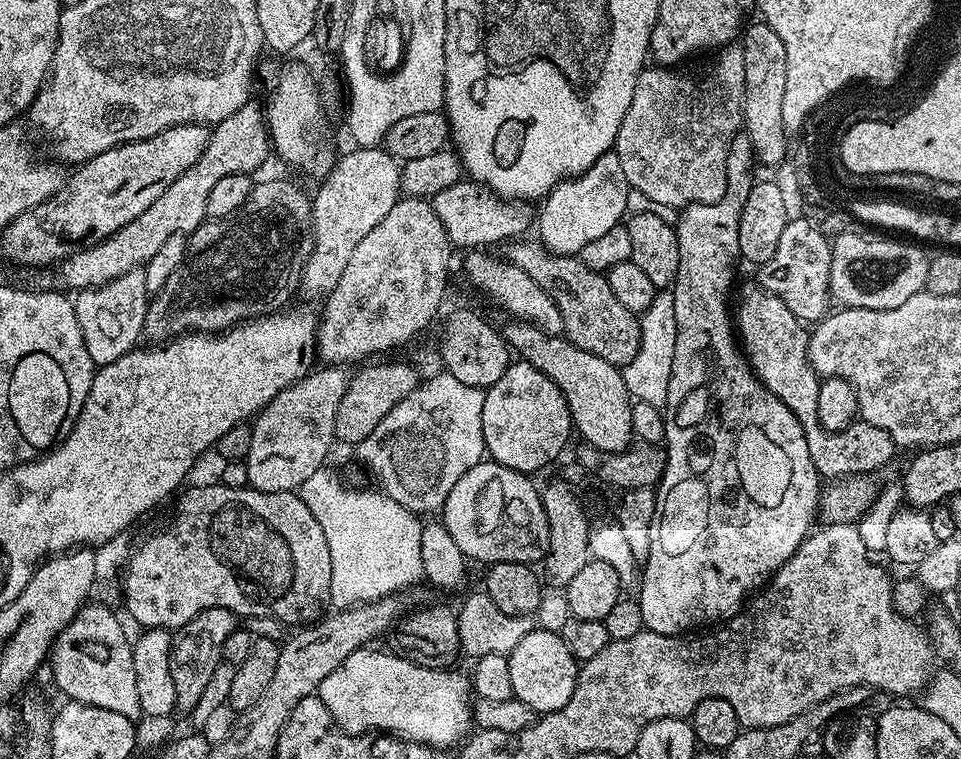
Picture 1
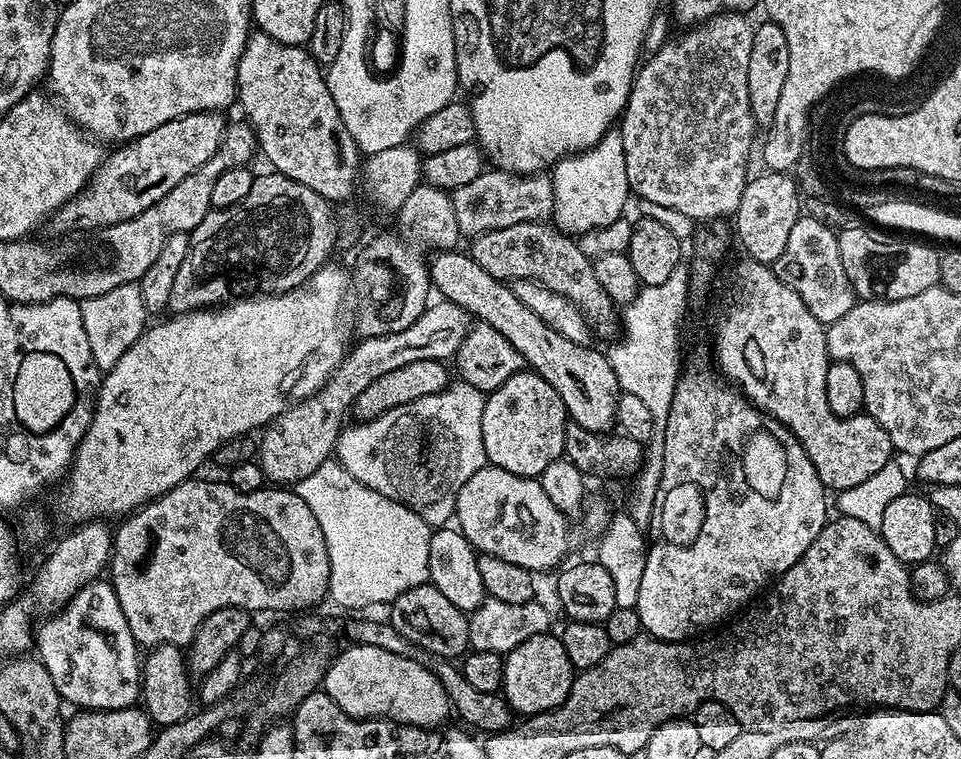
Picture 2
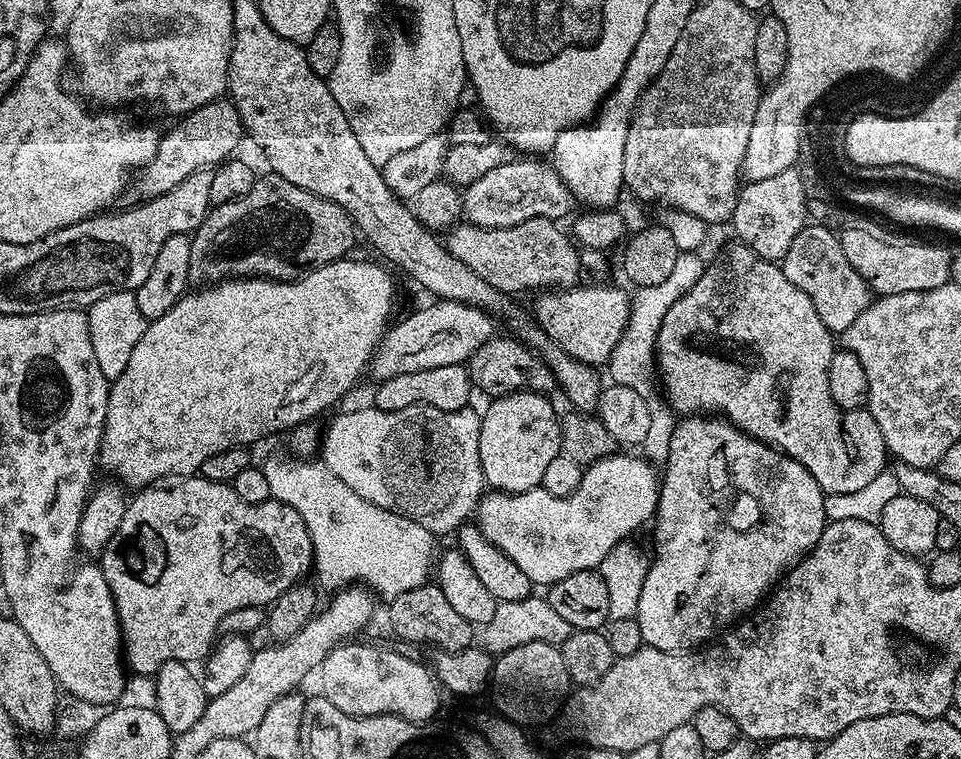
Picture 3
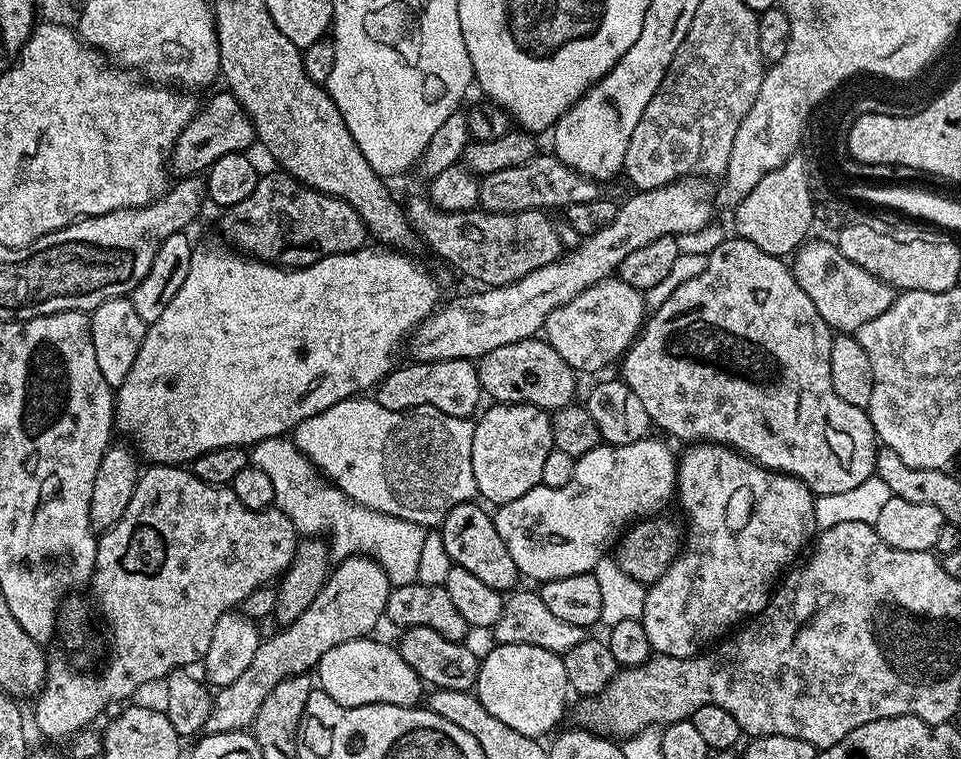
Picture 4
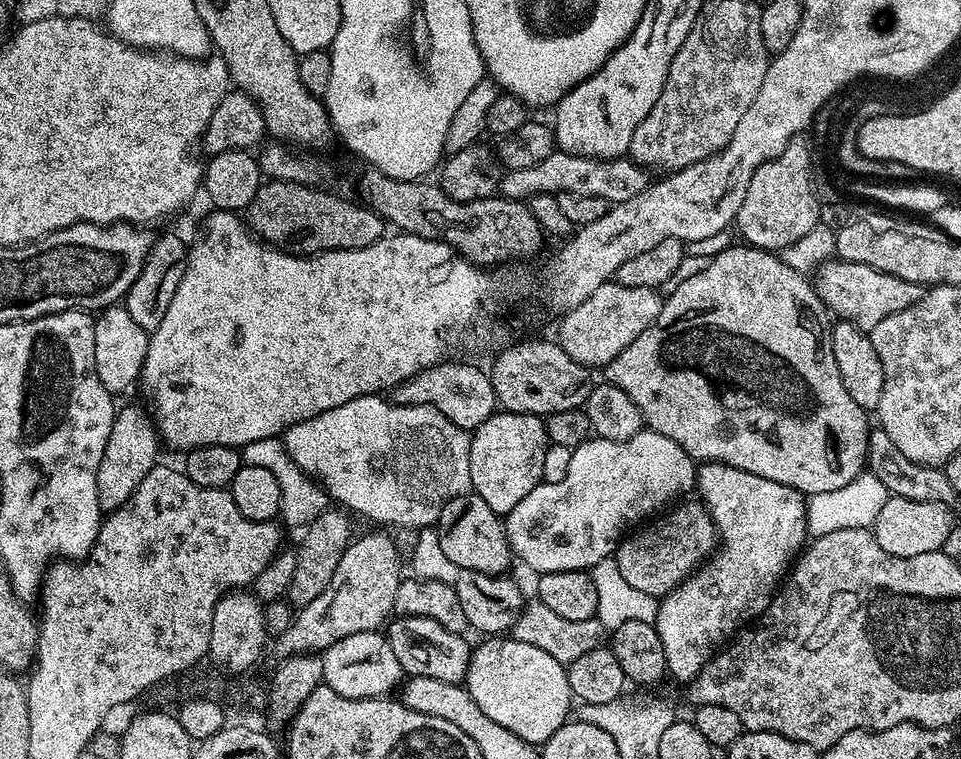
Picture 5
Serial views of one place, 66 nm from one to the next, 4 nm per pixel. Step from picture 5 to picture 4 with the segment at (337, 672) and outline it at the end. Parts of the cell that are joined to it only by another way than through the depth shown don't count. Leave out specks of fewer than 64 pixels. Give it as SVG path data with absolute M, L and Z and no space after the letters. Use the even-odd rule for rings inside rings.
M376 639L342 642L342 646L334 646L334 650L322 654L320 663L314 669L319 691L334 698L334 702L351 708L367 704L393 704L403 708L419 705L426 692L420 676L406 666L399 647L392 645L391 648Z

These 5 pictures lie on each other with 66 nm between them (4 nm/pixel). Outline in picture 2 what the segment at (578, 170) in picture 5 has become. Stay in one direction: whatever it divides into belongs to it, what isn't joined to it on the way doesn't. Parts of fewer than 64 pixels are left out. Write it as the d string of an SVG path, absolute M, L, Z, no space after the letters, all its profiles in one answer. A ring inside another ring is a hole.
M486 170L474 182L451 189L454 218L465 237L480 236L490 230L518 226L522 222L544 222L551 217L554 190L551 179L544 174L513 174Z

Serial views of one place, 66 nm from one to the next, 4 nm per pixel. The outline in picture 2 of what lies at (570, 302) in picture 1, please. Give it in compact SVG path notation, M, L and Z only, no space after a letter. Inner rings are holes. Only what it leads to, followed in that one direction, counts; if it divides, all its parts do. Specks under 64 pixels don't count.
M522 222L502 230L490 230L471 237L470 255L486 274L496 280L515 282L534 280L536 283L562 294L575 304L585 320L600 336L608 336L618 328L618 308L602 290L592 269L593 261L582 254L579 243L548 222Z

